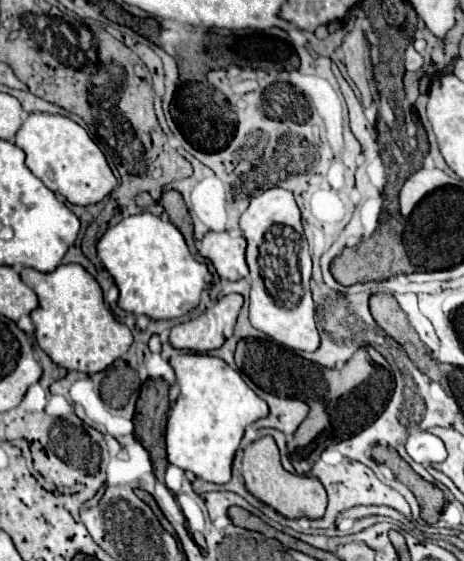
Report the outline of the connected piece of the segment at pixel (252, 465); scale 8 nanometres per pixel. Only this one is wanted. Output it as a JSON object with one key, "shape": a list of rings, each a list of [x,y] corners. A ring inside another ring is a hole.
{"shape":[[[263,436],[243,450],[243,480],[247,490],[261,502],[273,506],[287,518],[311,518],[319,520],[327,508],[327,492],[323,484],[313,476],[297,476],[287,472],[279,462],[279,450],[271,436]]]}

